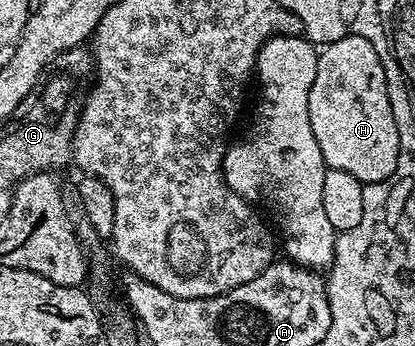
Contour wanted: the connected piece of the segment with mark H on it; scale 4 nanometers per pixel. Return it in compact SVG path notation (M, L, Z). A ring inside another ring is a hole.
M345 35L341 40L326 43L319 50L317 77L309 88L309 124L313 124L313 136L317 136L317 148L332 170L349 172L361 183L383 182L397 168L399 142L398 128L386 91L385 70L377 52L369 40L359 35Z

